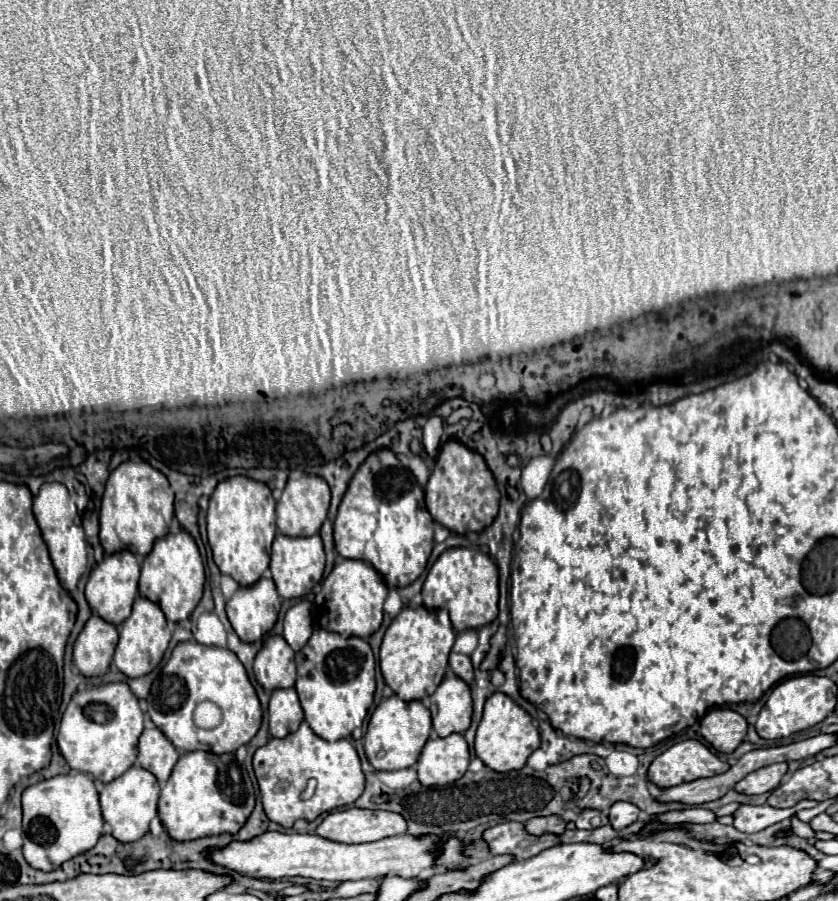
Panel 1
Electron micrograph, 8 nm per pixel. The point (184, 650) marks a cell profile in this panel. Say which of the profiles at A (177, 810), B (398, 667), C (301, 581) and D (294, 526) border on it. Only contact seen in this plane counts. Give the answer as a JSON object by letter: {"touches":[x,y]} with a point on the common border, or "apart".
{"A":{"touches":[208,751]},"B":"apart","C":"apart","D":"apart"}

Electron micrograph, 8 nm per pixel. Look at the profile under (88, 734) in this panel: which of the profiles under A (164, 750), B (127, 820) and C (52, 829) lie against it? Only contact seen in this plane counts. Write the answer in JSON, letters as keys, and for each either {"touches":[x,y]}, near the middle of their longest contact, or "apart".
{"A":{"touches":[138,743]},"B":{"touches":[118,775]},"C":{"touches":[86,773]}}

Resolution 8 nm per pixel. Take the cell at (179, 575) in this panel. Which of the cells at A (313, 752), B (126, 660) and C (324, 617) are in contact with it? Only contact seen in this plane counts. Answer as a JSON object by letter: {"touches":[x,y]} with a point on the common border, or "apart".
{"A":"apart","B":{"touches":[159,607]},"C":"apart"}

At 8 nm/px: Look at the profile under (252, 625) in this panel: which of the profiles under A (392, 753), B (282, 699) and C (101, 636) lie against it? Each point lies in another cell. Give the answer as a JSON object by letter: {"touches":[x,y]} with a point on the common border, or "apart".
{"A":"apart","B":"apart","C":"apart"}

